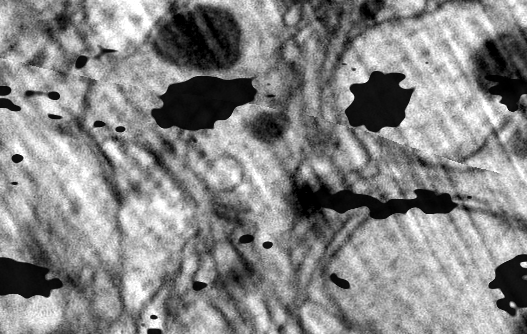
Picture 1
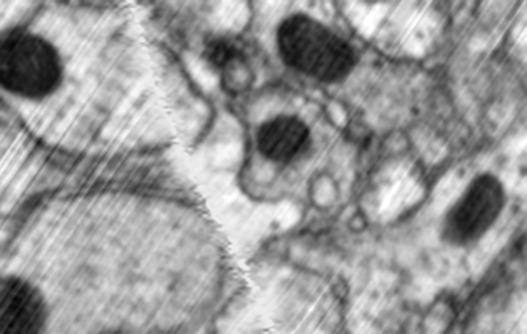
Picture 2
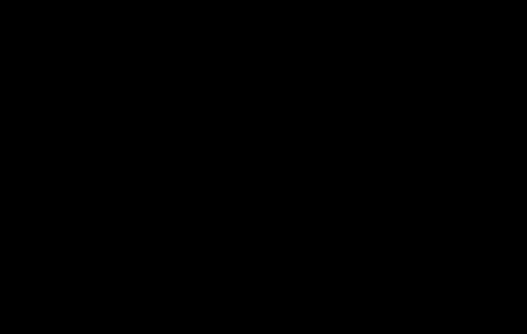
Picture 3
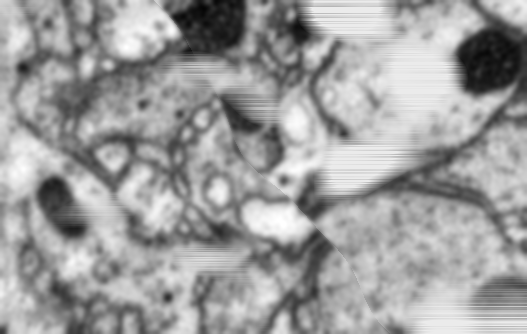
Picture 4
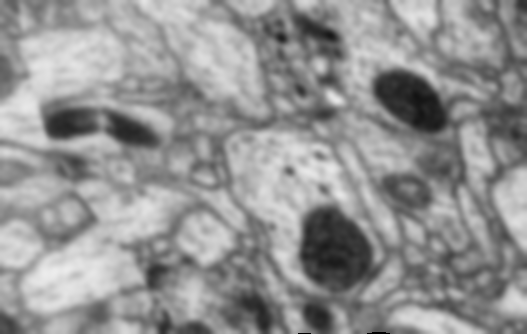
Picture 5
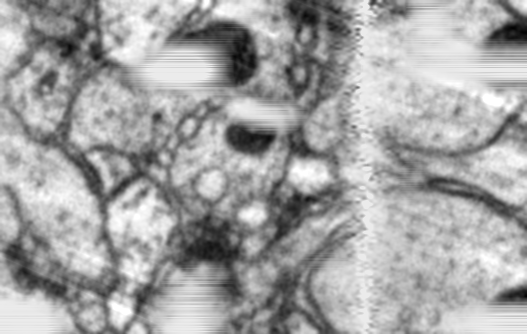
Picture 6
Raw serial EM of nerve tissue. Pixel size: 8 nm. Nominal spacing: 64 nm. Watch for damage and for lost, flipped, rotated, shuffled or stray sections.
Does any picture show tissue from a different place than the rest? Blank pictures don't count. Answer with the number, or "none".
5

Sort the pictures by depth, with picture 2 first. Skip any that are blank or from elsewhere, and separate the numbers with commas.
2, 4, 6, 1

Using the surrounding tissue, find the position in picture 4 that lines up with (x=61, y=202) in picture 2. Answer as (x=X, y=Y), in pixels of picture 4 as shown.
(x=449, y=200)

